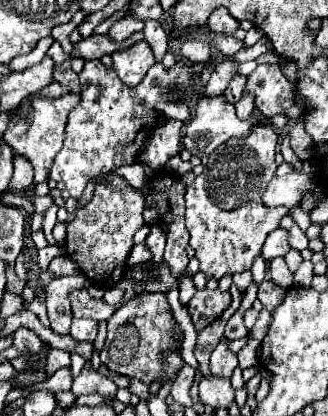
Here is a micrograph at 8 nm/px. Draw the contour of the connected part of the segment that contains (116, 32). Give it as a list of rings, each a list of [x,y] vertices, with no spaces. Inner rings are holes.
[[[126,16],[117,21],[109,30],[108,35],[112,40],[121,42],[134,32],[140,32],[144,28],[144,22],[134,16]]]

